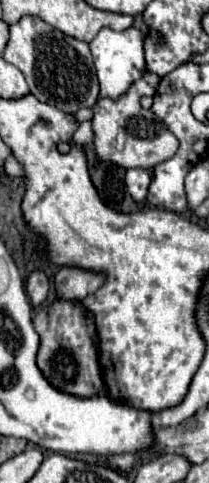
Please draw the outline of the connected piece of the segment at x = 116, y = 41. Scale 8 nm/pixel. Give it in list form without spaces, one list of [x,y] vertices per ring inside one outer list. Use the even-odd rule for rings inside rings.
[[[102,28],[96,34],[96,38],[90,42],[90,50],[94,56],[94,66],[98,70],[100,98],[118,98],[120,94],[124,94],[132,86],[132,82],[142,78],[142,74],[146,72],[142,42],[144,42],[144,36],[136,28],[128,28],[122,32]]]

